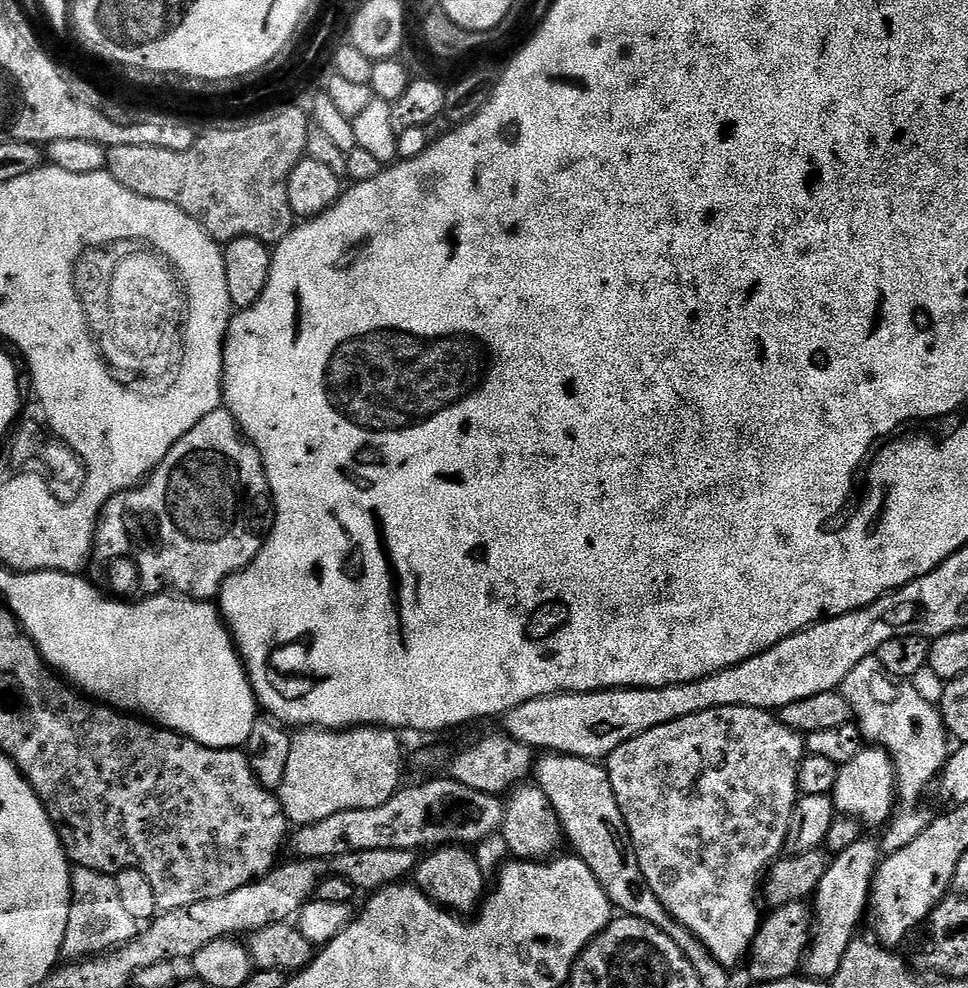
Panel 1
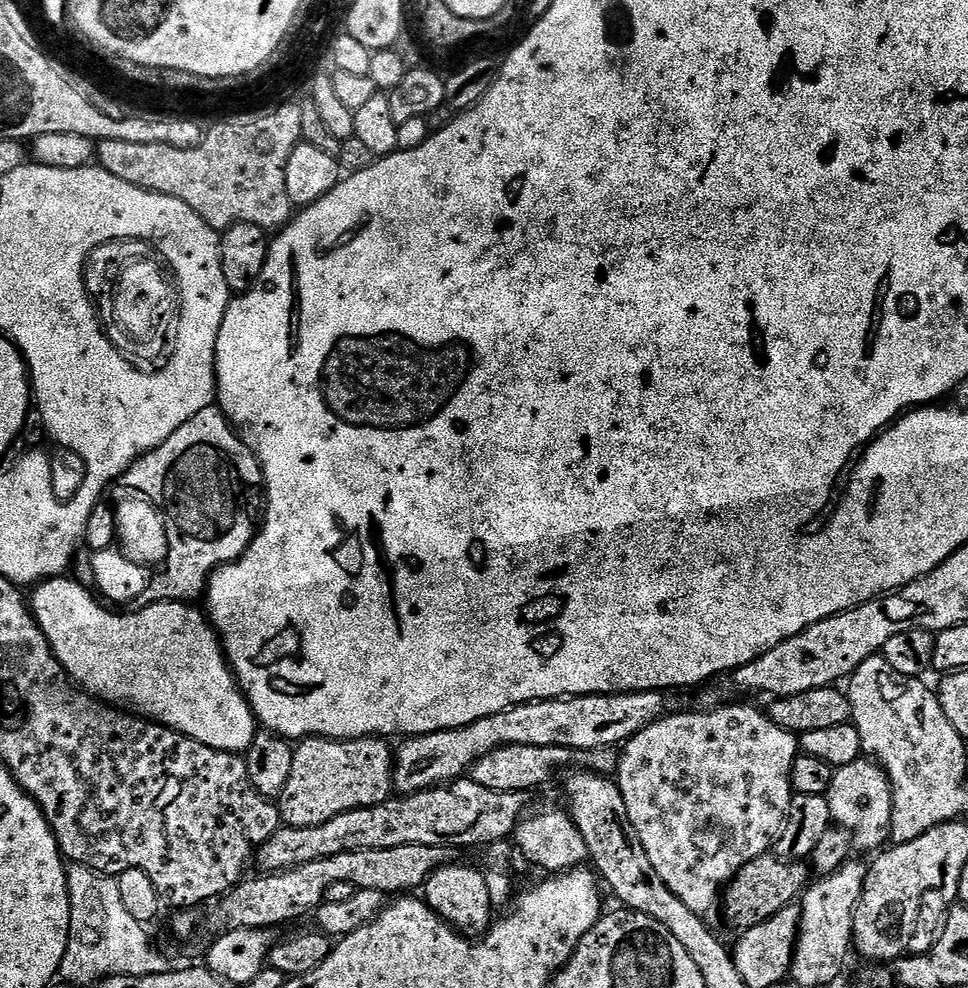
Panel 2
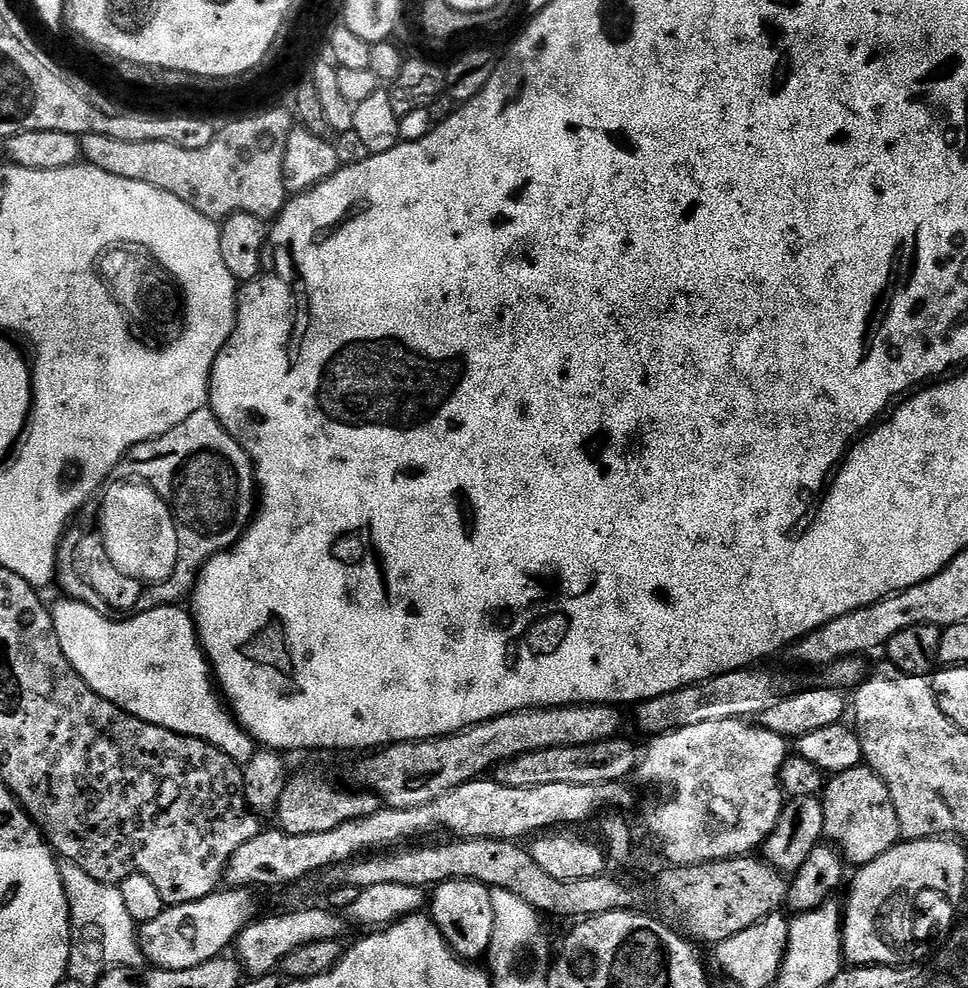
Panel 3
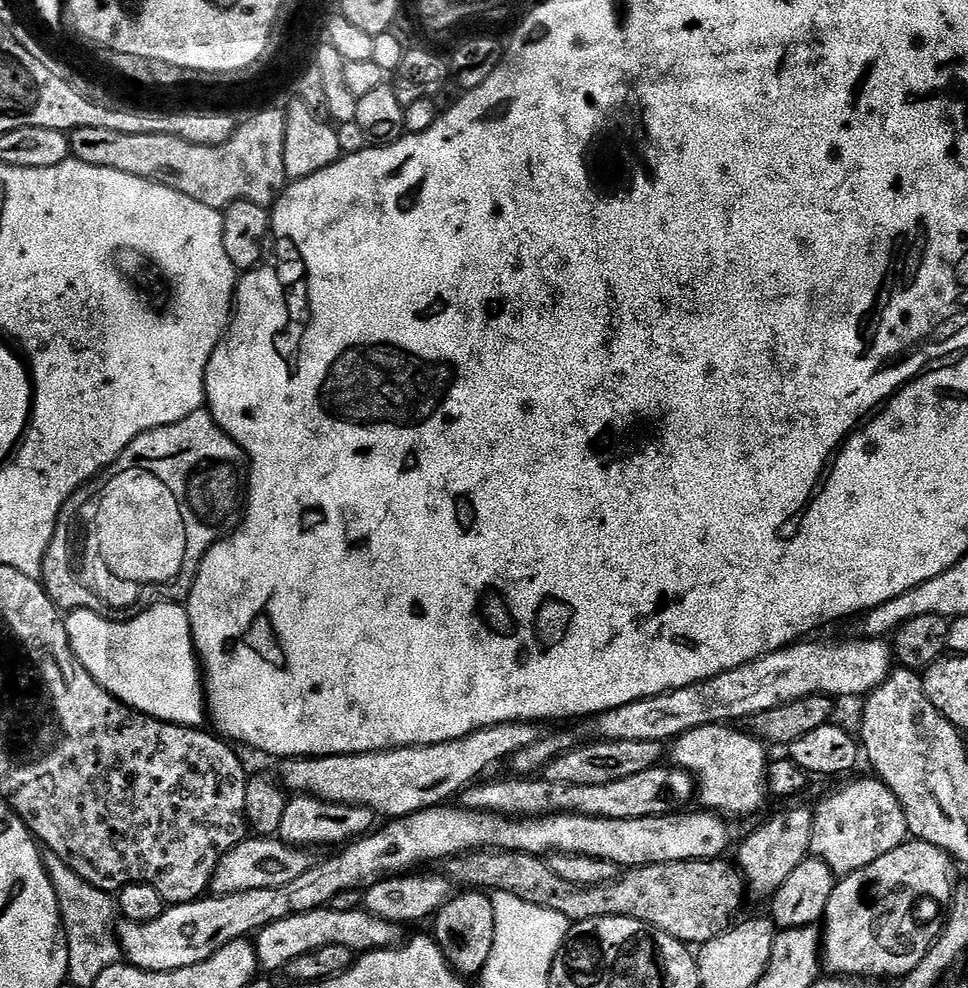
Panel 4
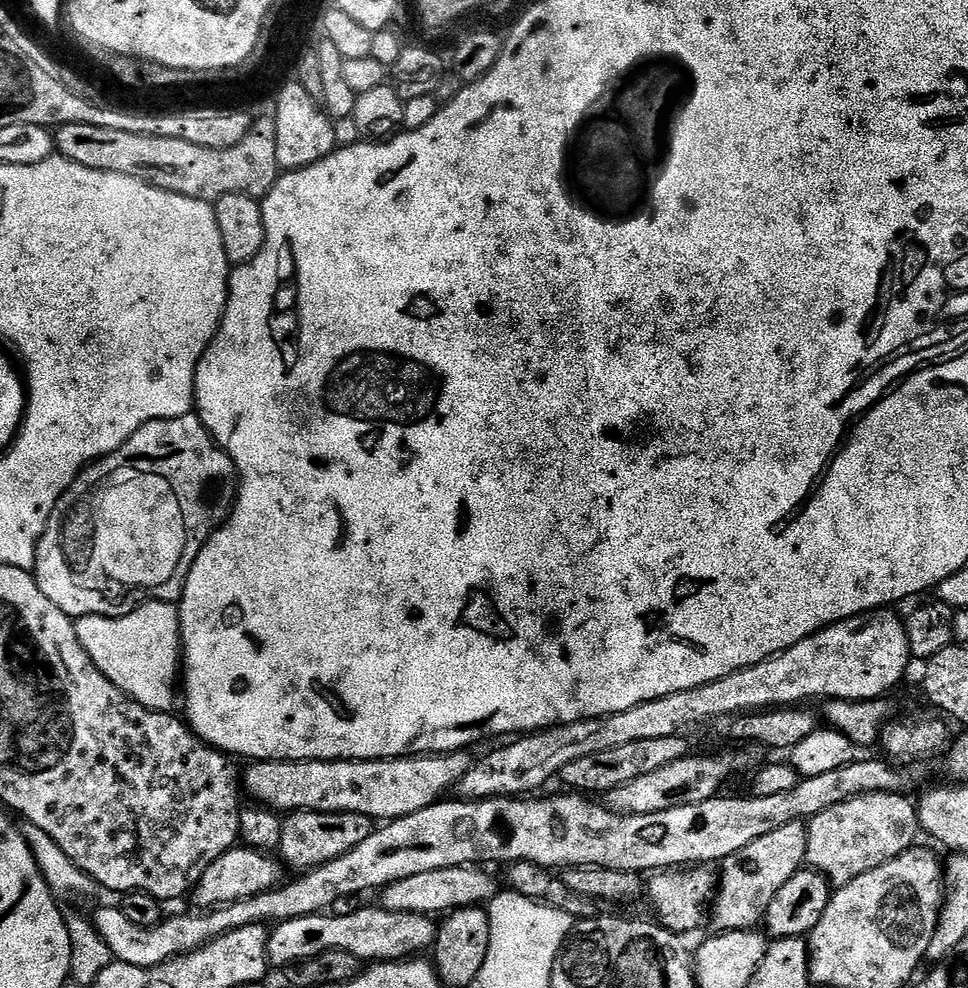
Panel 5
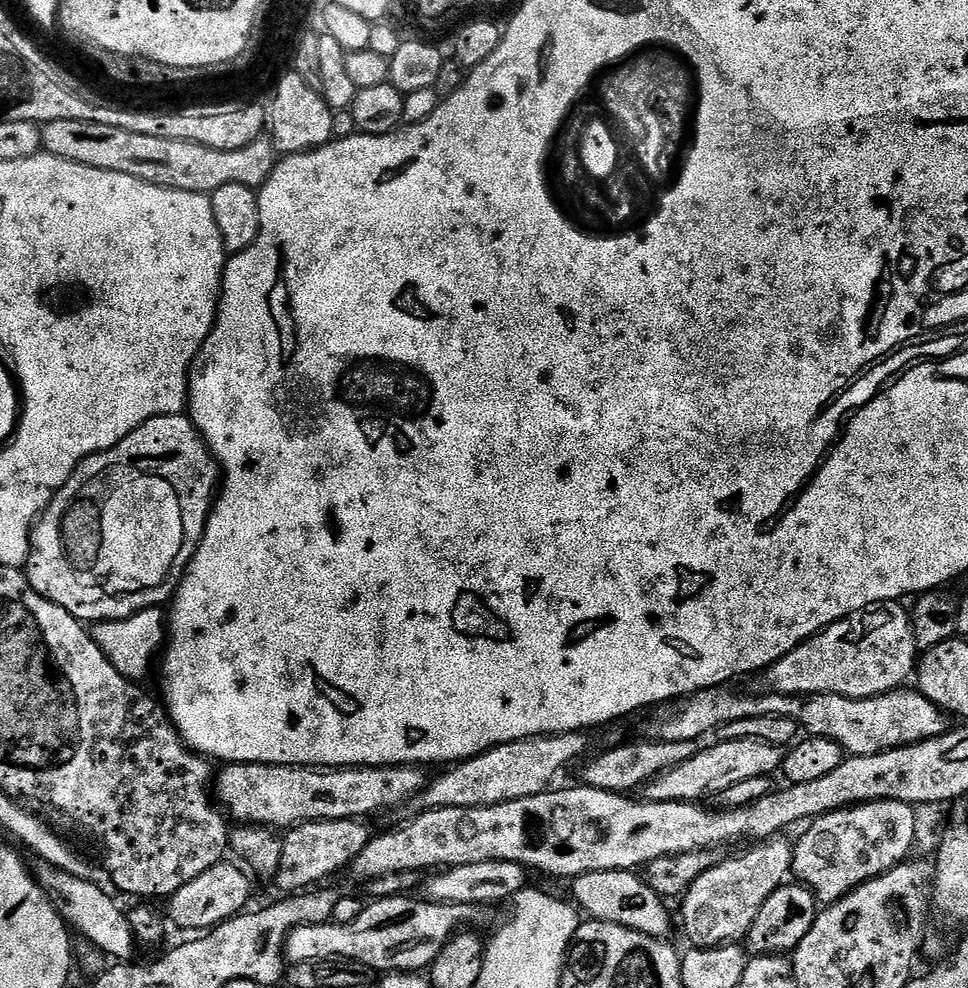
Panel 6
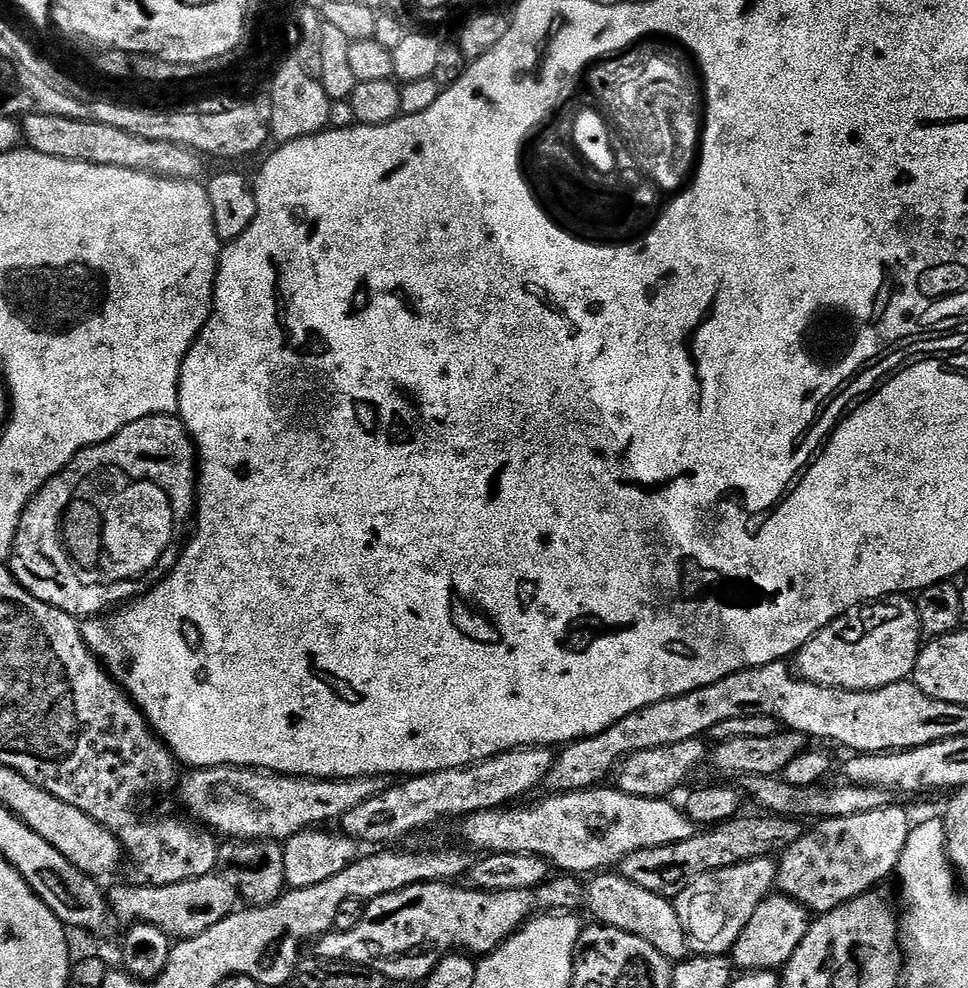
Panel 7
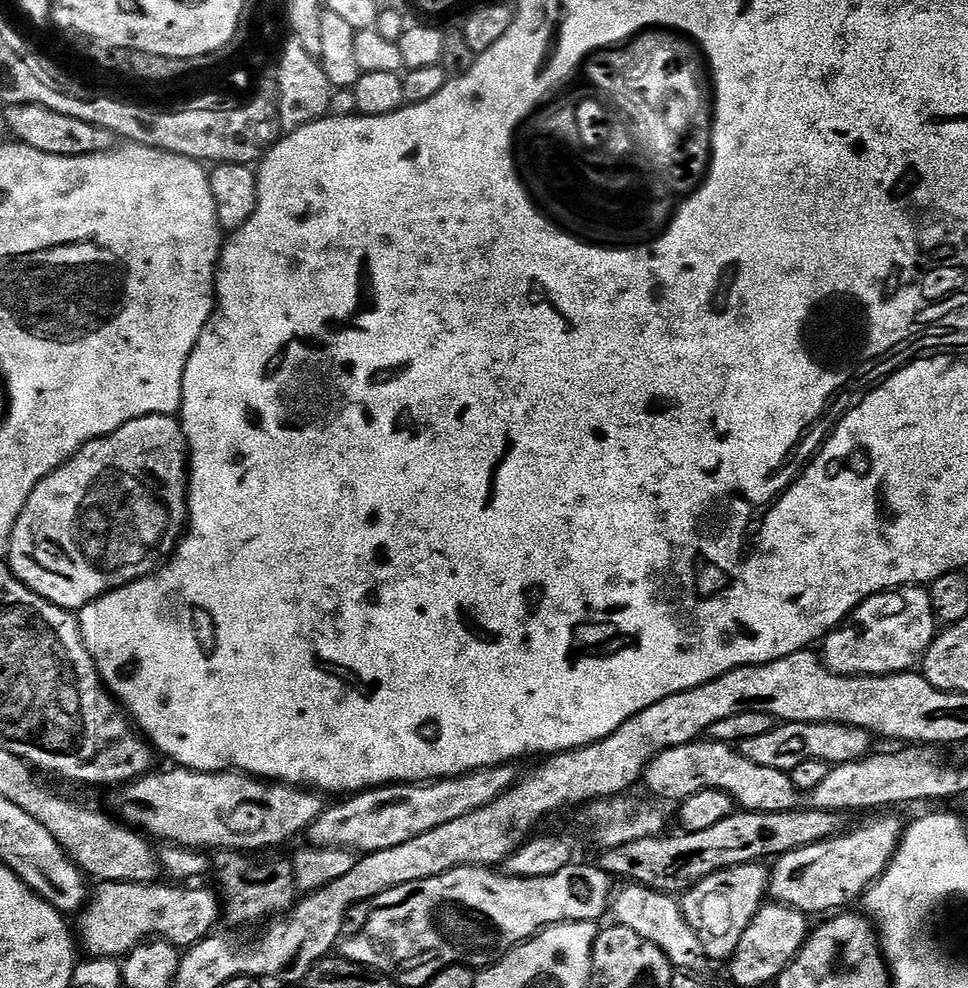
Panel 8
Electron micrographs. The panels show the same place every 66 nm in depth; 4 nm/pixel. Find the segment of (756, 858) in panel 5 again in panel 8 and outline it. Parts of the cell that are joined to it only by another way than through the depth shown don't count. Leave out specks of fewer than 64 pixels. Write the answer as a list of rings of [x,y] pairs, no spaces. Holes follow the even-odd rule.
[[[760,862],[722,868],[683,893],[684,918],[701,943],[703,953],[709,961],[728,962],[731,959],[746,926],[750,926],[754,914],[765,903],[768,873],[769,869]]]

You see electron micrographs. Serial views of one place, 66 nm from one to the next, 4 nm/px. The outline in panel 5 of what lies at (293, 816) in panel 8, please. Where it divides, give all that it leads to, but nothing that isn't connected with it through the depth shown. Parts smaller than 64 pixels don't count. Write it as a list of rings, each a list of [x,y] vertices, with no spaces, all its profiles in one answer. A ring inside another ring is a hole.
[[[467,751],[449,752],[447,754],[421,754],[418,756],[399,756],[398,758],[390,758],[389,760],[262,760],[252,762],[245,767],[242,772],[242,788],[246,793],[249,801],[255,802],[257,805],[270,808],[274,812],[287,814],[290,812],[357,812],[358,814],[366,814],[374,822],[387,822],[389,820],[397,820],[403,816],[414,814],[418,810],[422,810],[426,806],[437,803],[449,795],[455,789],[456,783],[462,778],[462,774],[466,774],[466,770],[470,770],[473,763],[473,757],[468,757]]]

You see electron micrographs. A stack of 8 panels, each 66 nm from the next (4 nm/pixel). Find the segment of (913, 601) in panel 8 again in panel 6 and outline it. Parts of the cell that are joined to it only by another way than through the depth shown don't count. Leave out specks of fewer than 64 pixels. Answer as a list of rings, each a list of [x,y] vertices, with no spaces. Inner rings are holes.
[[[899,600],[871,604],[808,640],[765,668],[762,679],[769,693],[807,698],[818,694],[842,694],[851,700],[881,696],[901,687],[918,664],[912,618]]]

